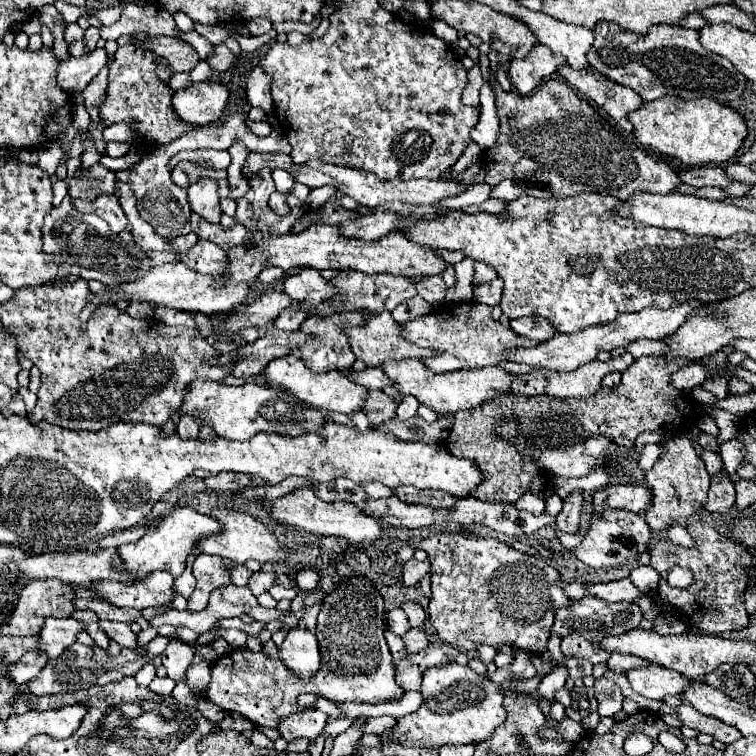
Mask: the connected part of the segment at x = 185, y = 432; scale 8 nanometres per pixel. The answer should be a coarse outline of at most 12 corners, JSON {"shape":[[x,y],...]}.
{"shape":[[180,414],[177,431],[181,438],[197,438],[200,424]]}

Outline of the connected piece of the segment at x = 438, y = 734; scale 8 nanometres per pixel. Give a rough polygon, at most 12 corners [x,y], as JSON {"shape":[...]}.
{"shape":[[470,666],[426,670],[422,706],[384,740],[478,744],[506,722],[504,690]]}

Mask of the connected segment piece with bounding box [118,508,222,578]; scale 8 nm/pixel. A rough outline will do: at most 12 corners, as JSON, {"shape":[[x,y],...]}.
{"shape":[[174,508],[138,542],[120,546],[126,570],[178,578],[190,552],[222,524]]}

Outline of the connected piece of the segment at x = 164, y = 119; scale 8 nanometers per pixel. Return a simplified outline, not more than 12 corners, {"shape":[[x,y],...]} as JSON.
{"shape":[[126,44],[108,68],[104,126],[128,124],[140,146],[194,128],[174,114],[162,58]]}

